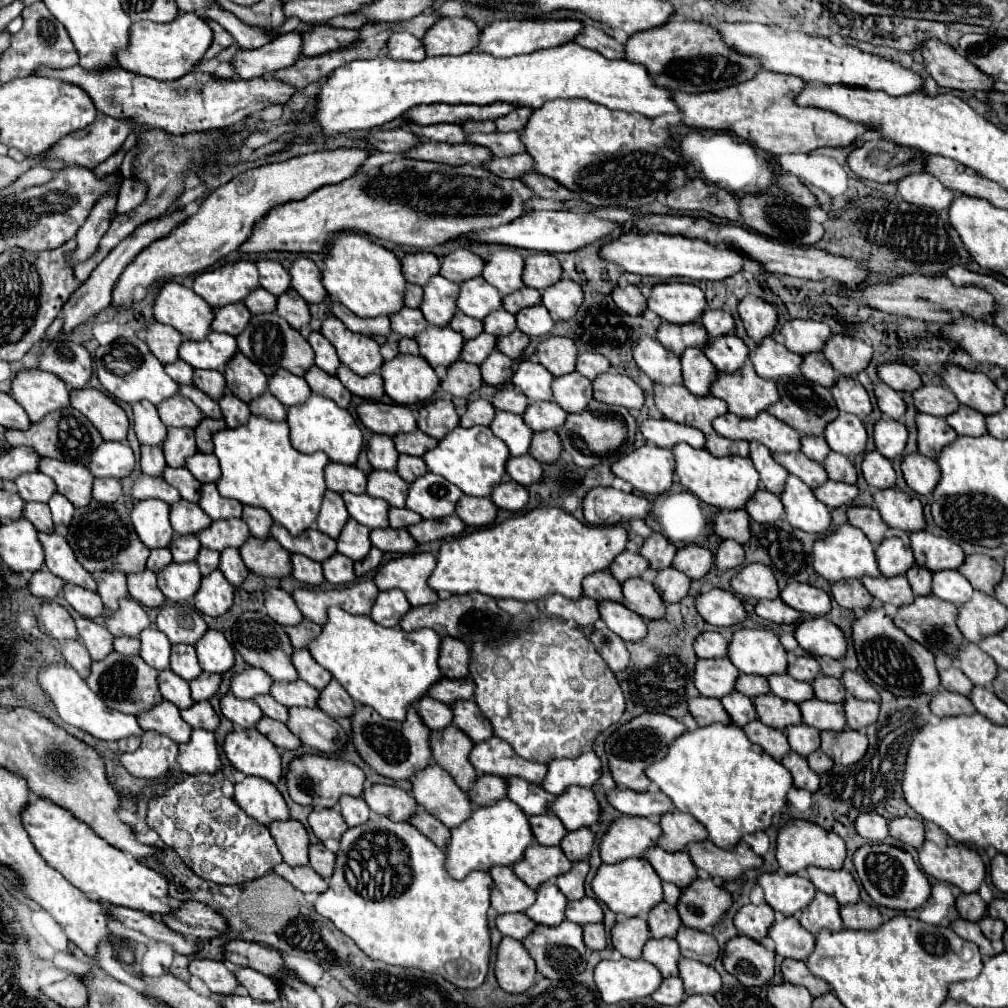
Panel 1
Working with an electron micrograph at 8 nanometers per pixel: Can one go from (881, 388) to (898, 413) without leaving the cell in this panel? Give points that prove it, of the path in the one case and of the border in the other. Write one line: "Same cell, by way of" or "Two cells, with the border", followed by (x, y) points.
Same cell, by way of (888, 401)

